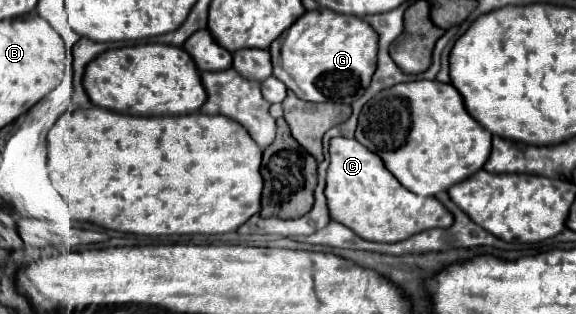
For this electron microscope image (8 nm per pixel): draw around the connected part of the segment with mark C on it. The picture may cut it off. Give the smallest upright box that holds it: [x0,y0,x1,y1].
[325,137,453,243]

